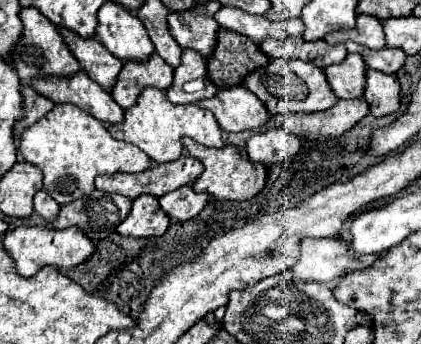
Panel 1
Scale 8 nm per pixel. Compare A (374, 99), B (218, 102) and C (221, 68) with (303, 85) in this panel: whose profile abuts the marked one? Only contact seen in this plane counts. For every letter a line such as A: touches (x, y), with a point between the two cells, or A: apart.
A: apart
B: touches (257, 97)
C: touches (254, 70)

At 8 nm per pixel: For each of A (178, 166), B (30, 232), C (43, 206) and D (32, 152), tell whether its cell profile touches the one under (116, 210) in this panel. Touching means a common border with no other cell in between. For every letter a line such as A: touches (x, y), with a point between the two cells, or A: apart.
A: touches (114, 193)
B: touches (75, 228)
C: touches (55, 215)
D: touches (78, 198)

